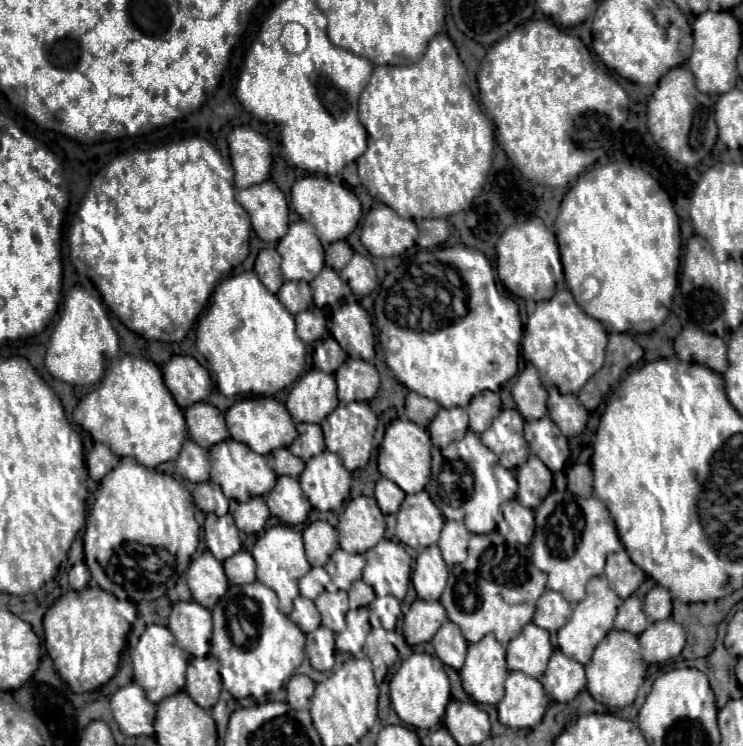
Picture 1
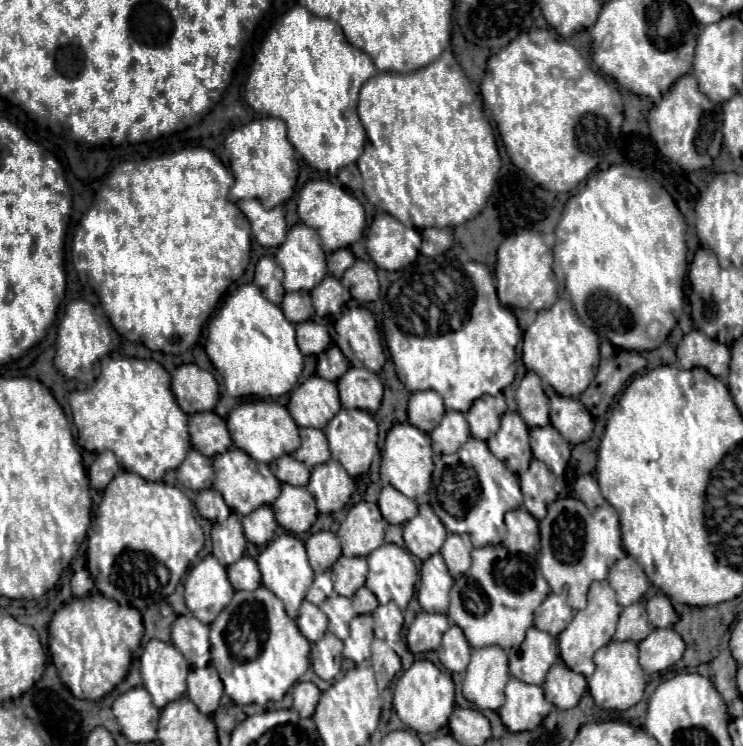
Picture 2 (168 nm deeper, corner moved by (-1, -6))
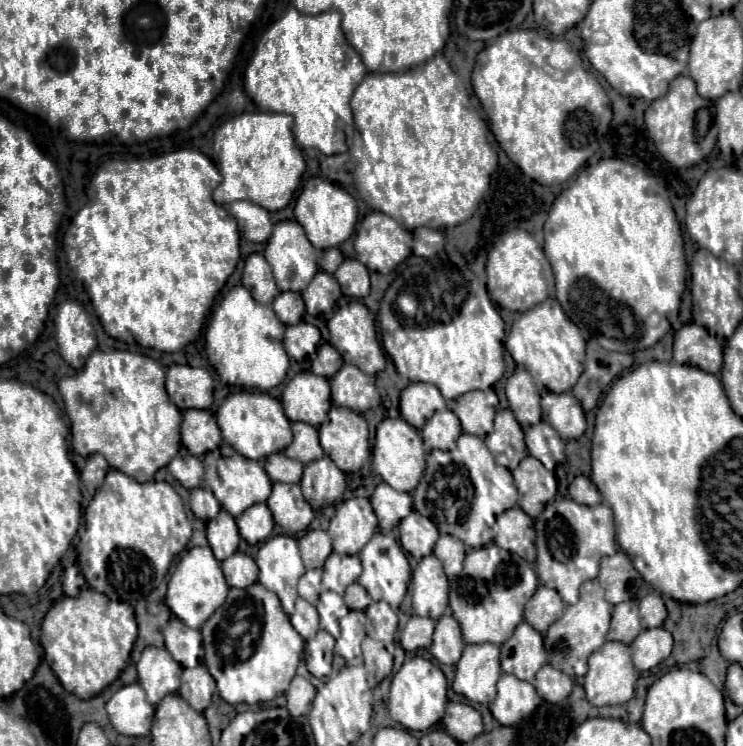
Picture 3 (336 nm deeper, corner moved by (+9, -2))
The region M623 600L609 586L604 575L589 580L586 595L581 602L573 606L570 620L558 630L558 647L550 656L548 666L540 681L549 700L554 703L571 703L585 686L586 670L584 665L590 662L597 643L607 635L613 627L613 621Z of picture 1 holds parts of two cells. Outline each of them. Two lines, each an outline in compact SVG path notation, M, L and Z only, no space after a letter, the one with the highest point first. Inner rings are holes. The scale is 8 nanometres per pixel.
M604 575L591 578L586 586L585 598L573 606L570 620L558 630L557 648L572 660L577 660L580 664L588 664L597 643L614 629L613 621L622 602L623 600L613 591L612 586L609 586L609 581L606 581Z
M554 649L548 666L540 681L549 700L554 703L571 703L585 686L586 670L584 664Z

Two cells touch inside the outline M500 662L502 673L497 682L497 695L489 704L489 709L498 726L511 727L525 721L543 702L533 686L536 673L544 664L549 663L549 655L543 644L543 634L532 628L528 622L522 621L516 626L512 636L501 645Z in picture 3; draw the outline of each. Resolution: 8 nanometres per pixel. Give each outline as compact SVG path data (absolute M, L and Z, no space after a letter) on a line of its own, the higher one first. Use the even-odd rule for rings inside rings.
M522 621L516 626L508 640L501 645L501 671L531 682L544 664L549 663L549 655L543 644L543 634Z
M502 672L497 682L496 698L489 704L489 709L498 726L511 727L530 717L541 702L543 699L533 683Z

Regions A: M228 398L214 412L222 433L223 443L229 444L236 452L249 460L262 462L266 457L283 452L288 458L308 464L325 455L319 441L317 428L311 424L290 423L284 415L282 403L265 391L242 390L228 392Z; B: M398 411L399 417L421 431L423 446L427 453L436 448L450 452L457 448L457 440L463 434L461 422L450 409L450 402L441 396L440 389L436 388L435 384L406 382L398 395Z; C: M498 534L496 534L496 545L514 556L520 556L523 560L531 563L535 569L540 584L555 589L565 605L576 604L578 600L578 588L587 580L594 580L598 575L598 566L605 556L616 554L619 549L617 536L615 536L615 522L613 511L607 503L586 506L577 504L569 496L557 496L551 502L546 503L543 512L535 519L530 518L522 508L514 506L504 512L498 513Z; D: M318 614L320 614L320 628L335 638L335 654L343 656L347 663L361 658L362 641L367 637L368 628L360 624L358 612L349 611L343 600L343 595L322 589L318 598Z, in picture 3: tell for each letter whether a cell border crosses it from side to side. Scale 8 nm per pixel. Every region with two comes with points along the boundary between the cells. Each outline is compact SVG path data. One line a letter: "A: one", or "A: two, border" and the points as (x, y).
A: two, border (291, 423), (292, 440), (283, 451)
B: two, border (449, 408), (446, 407), (436, 411), (424, 423), (421, 430)
C: two, border (534, 519), (533, 530), (535, 532), (534, 544), (536, 554), (532, 564)
D: two, border (349, 611), (339, 621), (340, 633), (335, 639)

